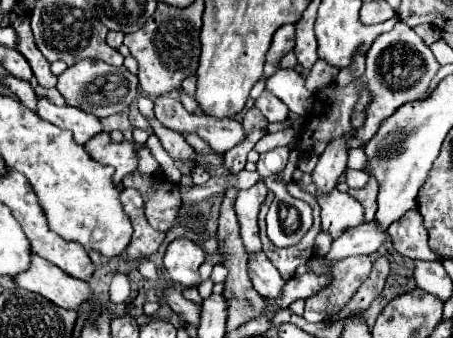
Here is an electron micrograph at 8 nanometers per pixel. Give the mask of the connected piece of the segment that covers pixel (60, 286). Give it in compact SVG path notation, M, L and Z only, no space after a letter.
M32 253L30 269L16 275L16 285L72 311L78 311L84 301L92 299L92 289L86 281L68 277L62 269L56 269L56 265L38 257L36 253Z

